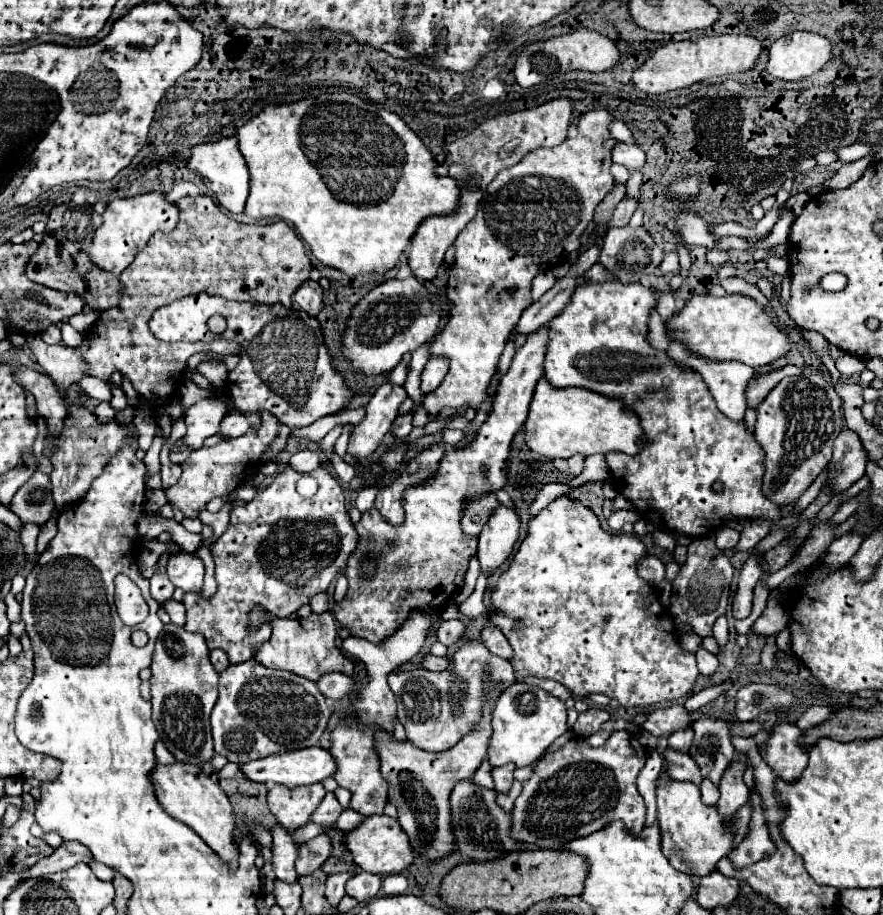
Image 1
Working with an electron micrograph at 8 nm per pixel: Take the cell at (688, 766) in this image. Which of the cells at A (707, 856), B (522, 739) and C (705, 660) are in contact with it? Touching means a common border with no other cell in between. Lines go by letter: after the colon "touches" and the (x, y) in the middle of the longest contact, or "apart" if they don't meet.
A: touches (680, 779)
B: apart
C: apart

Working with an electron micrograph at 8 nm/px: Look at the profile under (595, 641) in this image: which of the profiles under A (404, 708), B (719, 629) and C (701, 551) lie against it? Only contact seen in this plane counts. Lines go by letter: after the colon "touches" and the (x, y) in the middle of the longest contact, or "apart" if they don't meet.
A: touches (512, 668)
B: apart
C: touches (672, 617)

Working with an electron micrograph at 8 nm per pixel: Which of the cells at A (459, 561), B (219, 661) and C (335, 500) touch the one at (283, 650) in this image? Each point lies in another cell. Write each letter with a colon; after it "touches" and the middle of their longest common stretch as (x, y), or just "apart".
A: touches (335, 617)
B: apart
C: touches (266, 641)

